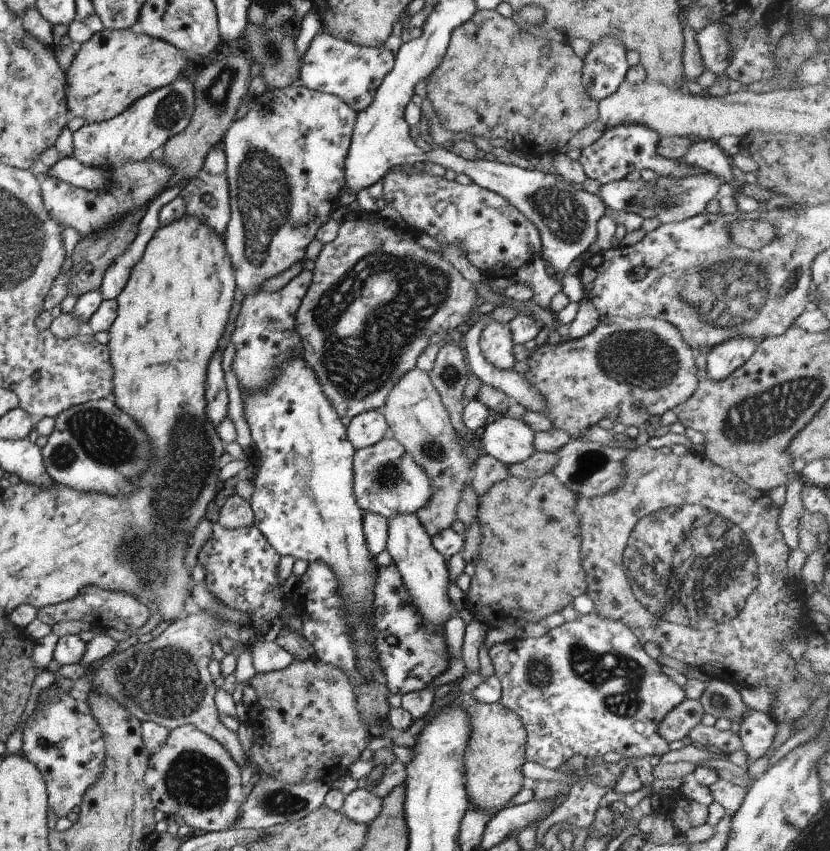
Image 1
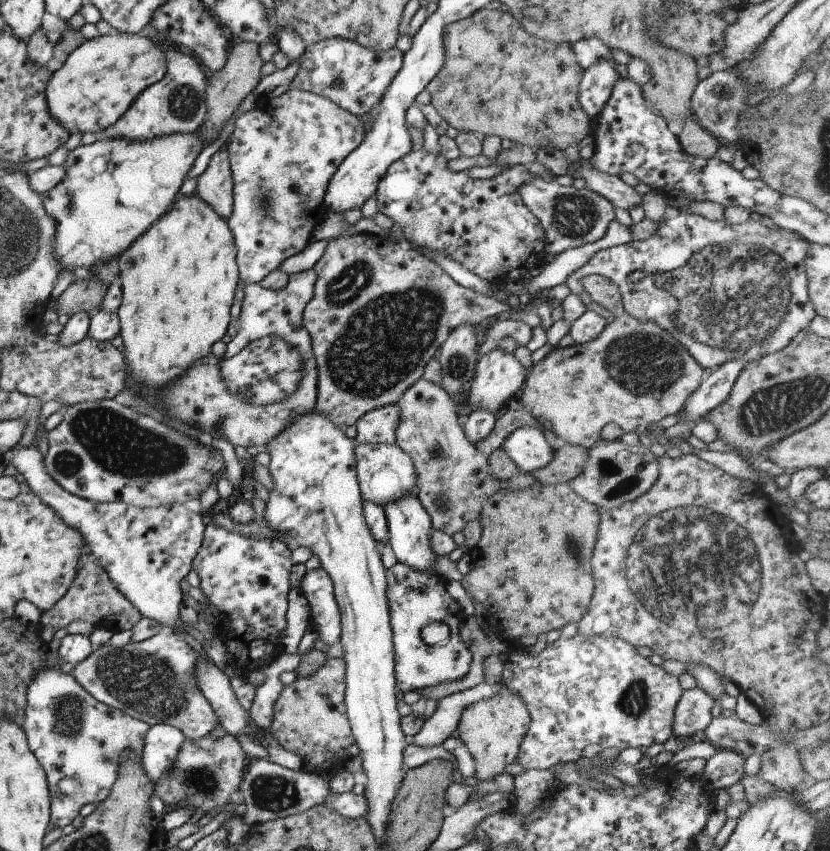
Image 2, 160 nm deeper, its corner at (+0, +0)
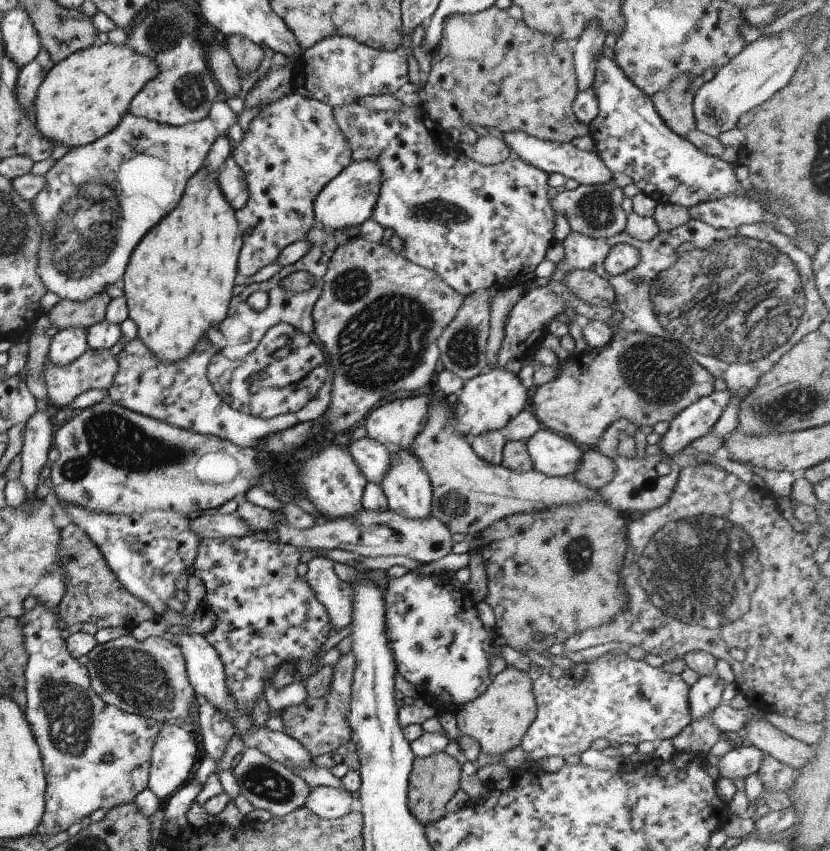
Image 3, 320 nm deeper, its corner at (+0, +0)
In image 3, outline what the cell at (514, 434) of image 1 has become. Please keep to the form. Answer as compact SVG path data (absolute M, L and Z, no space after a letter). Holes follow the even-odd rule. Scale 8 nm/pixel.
M541 428L534 432L525 446L532 460L533 470L550 477L567 477L580 465L583 449L573 441Z

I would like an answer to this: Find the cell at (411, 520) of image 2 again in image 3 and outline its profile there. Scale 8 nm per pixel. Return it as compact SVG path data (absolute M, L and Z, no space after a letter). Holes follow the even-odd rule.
M390 448L391 458L379 486L384 492L388 509L408 519L422 519L430 515L432 490L429 477L419 459L409 449Z

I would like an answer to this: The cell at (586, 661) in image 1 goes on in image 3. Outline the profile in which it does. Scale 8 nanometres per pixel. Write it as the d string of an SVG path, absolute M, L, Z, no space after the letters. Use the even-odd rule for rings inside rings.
M611 650L595 662L576 664L557 680L539 666L527 672L532 680L536 715L518 746L522 767L536 767L537 760L543 757L580 755L597 738L634 745L643 740L654 743L669 740L691 722L689 686L680 675L627 658L623 653ZM611 654L615 654L615 658Z

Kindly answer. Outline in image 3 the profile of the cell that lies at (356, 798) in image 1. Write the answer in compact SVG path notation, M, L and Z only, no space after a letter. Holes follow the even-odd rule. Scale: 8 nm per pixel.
M323 785L309 789L304 806L319 818L335 820L345 816L355 806L355 801L349 791Z

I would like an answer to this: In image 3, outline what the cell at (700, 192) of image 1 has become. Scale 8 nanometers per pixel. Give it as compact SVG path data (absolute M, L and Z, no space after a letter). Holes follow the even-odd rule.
M522 130L505 131L502 134L503 142L510 148L512 156L546 172L561 174L565 178L576 180L579 185L598 185L611 180L612 172L598 157L595 150L578 150L573 144L566 142L548 141L535 138Z

